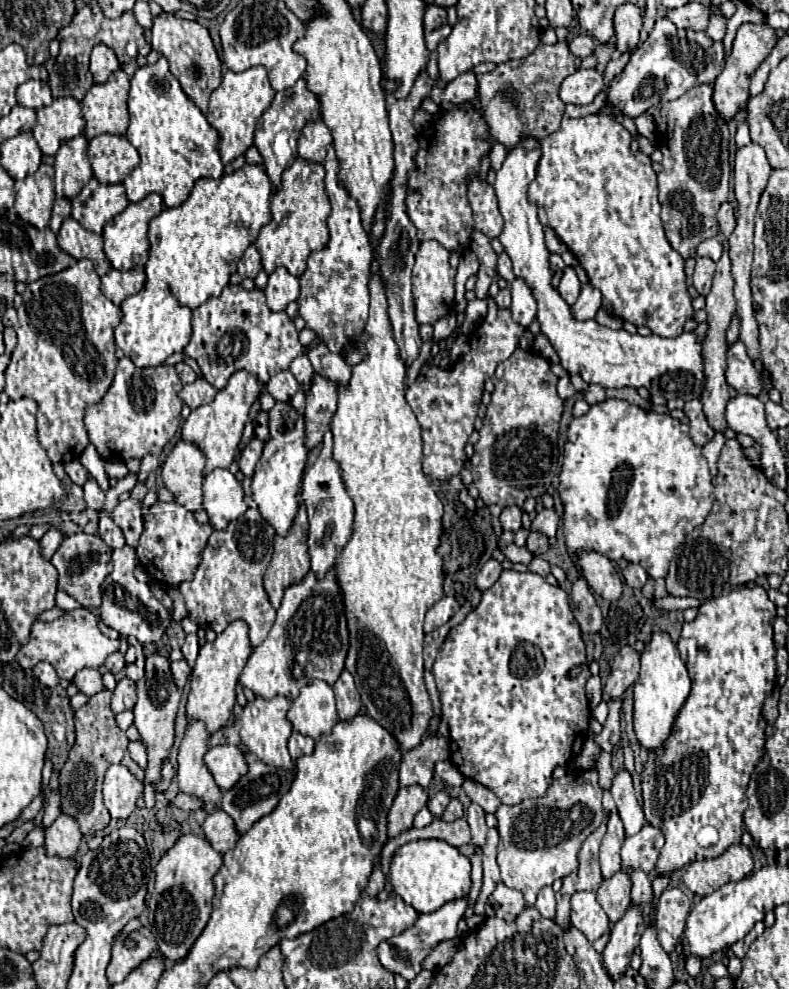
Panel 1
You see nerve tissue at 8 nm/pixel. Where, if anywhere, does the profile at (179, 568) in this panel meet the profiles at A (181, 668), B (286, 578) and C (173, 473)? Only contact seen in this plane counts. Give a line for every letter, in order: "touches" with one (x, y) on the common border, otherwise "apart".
A: apart
B: apart
C: touches (183, 506)

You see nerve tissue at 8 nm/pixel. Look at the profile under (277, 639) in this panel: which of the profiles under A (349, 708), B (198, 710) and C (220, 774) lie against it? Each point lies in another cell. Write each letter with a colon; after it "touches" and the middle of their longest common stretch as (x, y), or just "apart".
A: touches (337, 677)
B: touches (245, 665)
C: apart

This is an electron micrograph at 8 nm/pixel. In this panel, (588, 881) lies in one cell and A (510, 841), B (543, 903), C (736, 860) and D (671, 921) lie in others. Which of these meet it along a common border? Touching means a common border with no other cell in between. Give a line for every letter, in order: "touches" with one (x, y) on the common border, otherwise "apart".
A: touches (579, 851)
B: touches (556, 905)
C: apart
D: apart

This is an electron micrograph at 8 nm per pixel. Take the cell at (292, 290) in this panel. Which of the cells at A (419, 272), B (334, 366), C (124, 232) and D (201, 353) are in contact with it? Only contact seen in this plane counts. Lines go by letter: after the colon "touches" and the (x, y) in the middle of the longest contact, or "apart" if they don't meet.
A: apart
B: apart
C: apart
D: touches (267, 305)

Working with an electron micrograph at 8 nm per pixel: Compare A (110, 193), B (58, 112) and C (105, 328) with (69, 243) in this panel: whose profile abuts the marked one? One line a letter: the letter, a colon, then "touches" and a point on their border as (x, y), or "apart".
A: touches (83, 226)
B: apart
C: touches (93, 265)

